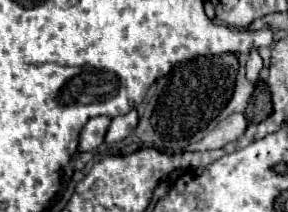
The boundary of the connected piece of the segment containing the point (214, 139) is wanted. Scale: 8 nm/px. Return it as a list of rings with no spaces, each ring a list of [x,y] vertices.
[[[232,114],[226,120],[222,120],[208,136],[204,136],[200,142],[194,142],[186,148],[186,152],[194,152],[194,150],[216,150],[226,146],[228,142],[234,142],[244,130],[246,130],[248,122],[244,114]]]

